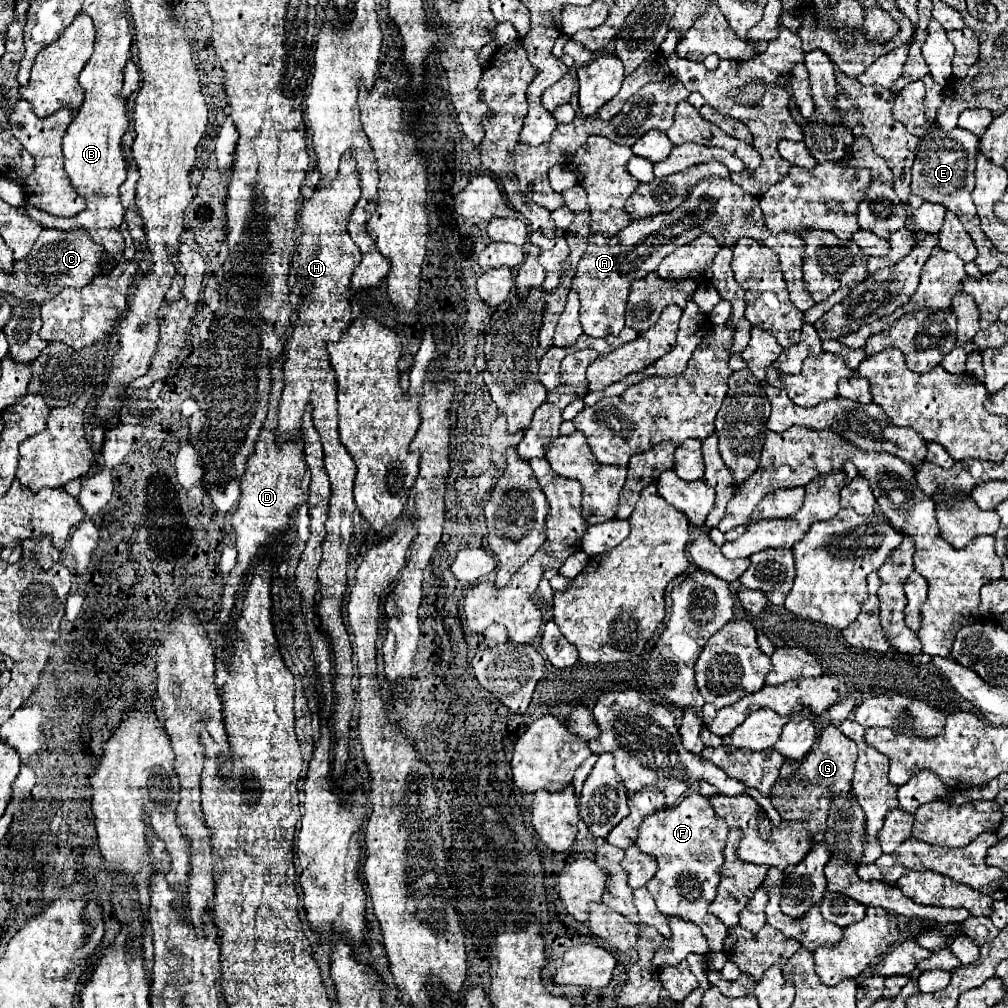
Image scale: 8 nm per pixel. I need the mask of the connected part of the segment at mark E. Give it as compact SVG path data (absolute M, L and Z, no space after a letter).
M932 126L928 134L922 138L922 146L918 148L918 156L912 166L912 194L918 194L924 200L948 206L960 218L966 232L970 232L970 236L974 238L974 242L984 246L986 236L980 230L976 206L970 198L970 192L974 188L976 148L978 148L978 138L972 132L964 128L954 128L952 132L944 132L938 126Z

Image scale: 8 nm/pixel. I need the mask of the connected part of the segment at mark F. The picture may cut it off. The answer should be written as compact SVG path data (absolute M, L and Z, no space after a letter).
M688 794L680 804L648 816L644 824L640 824L636 840L636 846L642 852L658 860L658 872L646 884L656 900L658 910L664 916L680 916L694 922L704 932L710 950L722 950L724 936L728 934L728 928L722 924L722 920L708 910L720 882L726 836L728 828L724 820L714 816L708 800L702 794Z

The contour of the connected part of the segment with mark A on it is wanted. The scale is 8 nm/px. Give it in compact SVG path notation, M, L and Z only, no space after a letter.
M708 178L696 184L688 192L686 200L668 214L656 214L656 216L632 220L614 238L604 238L600 232L590 234L588 248L580 258L576 276L572 278L572 290L580 298L580 322L582 322L584 334L602 336L602 338L610 334L614 336L620 334L620 330L624 328L624 308L626 308L626 298L628 298L632 280L646 278L650 272L656 272L660 262L668 254L696 240L700 234L710 234L716 238L720 246L728 246L728 248L732 248L742 236L754 238L754 240L768 240L760 244L772 248L780 256L780 266L784 272L784 280L788 284L792 304L800 312L806 312L808 308L814 306L802 280L804 242L800 240L800 236L792 232L782 232L782 234L768 232L768 228L764 228L764 216L760 212L756 196L750 196L748 192L732 184L732 180Z

